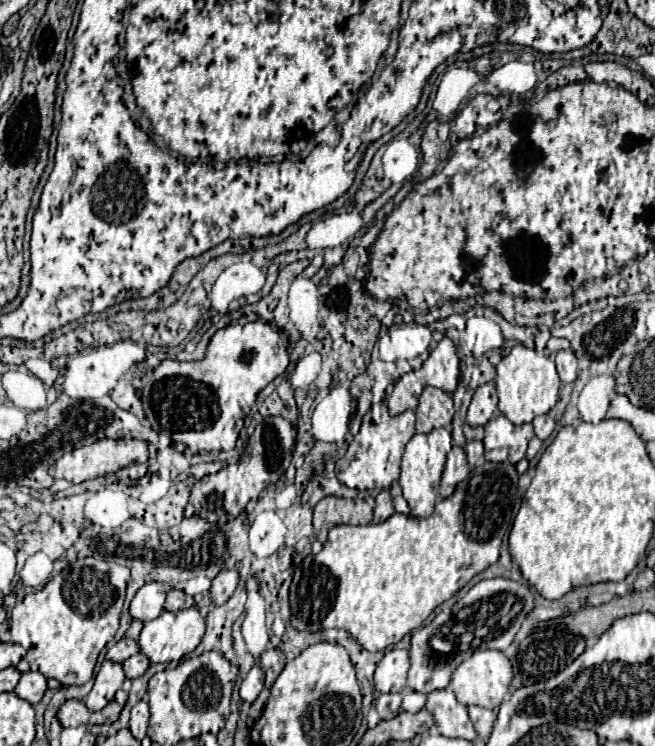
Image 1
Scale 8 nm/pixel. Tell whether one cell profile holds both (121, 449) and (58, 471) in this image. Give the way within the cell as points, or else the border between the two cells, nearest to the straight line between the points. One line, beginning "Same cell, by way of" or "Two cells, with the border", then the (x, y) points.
Same cell, by way of (78, 468)

